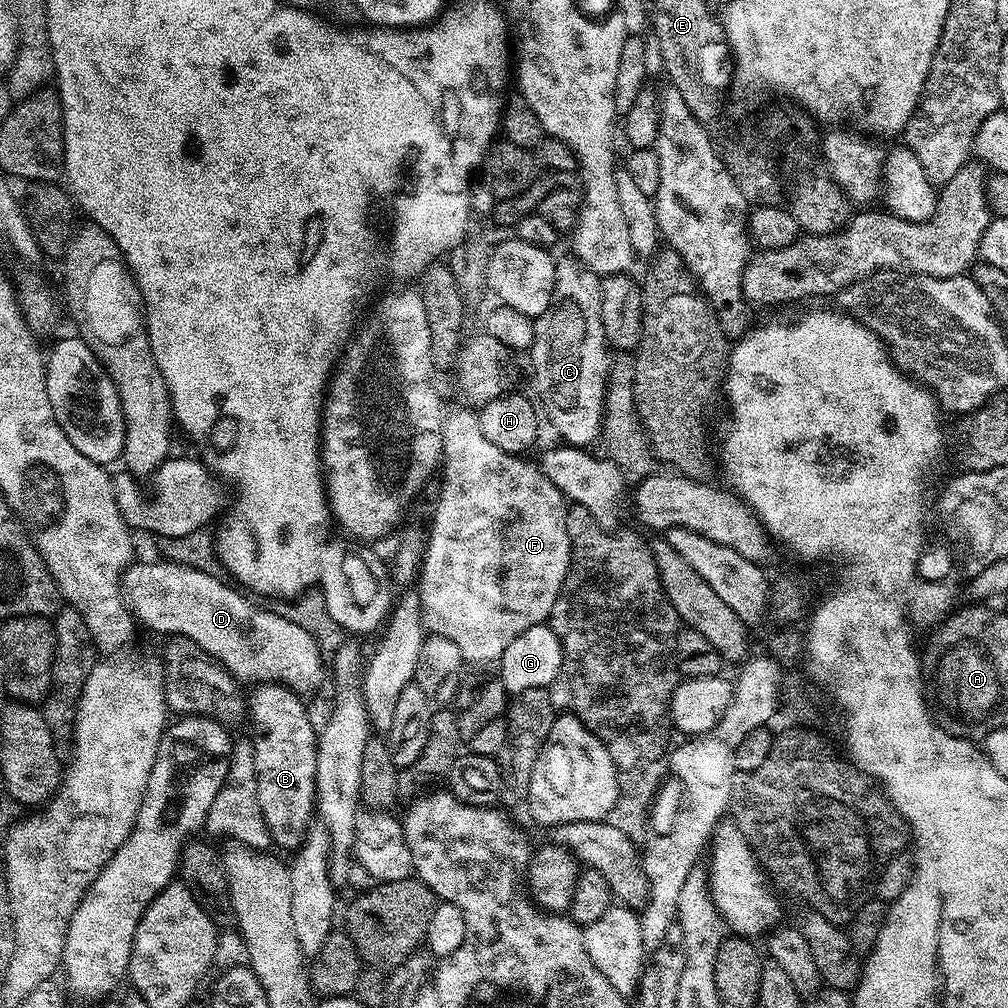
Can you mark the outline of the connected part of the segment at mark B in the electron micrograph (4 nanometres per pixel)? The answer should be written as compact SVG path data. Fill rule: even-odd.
M271 683L271 684L255 685L255 687L251 689L251 691L252 691L252 696L250 692L250 695L247 697L247 700L246 700L246 708L247 708L247 711L250 713L250 720L252 716L252 733L250 733L250 739L252 741L252 745L254 746L254 766L256 767L256 777L258 778L258 806L262 810L262 818L266 818L266 826L268 827L268 829L270 830L270 834L272 835L272 844L275 845L275 847L278 846L280 848L290 848L290 850L296 850L298 847L300 847L300 844L306 838L308 829L313 827L314 811L317 809L317 803L316 803L316 737L318 735L318 728L317 728L317 725L315 726L312 725L312 720L310 717L308 717L308 712L306 709L304 709L303 702L300 701L303 699L301 699L301 697L297 695L297 693L293 692L291 688L285 688L284 685L282 684Z

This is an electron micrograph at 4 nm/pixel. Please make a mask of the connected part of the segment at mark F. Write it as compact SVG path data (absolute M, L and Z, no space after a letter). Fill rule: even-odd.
M463 407L456 408L453 412L451 409L444 417L444 429L442 430L444 486L441 488L440 498L436 502L436 513L432 516L432 529L426 532L426 547L420 566L418 591L425 629L431 635L450 638L450 642L458 642L458 650L462 650L462 658L472 665L484 664L487 660L499 661L506 646L510 646L510 642L514 642L514 638L518 638L518 634L530 630L530 626L545 623L551 617L552 607L562 590L564 579L568 573L571 550L569 535L566 532L566 514L569 505L566 503L564 495L558 490L558 486L554 486L554 482L550 482L550 478L546 478L539 463L532 461L531 464L523 455L498 450L498 446L494 446L494 442L489 442L486 434L482 434L479 415L471 407Z

